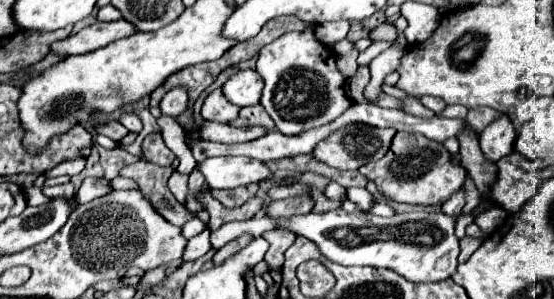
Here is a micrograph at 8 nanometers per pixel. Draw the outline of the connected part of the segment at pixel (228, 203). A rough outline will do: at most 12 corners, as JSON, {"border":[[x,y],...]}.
{"border":[[259,185],[219,191],[213,197],[225,207],[239,207],[257,193]]}

